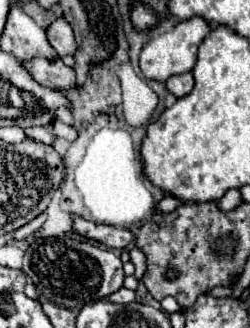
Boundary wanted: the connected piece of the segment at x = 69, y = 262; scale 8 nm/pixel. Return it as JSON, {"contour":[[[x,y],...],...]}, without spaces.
{"contour":[[[64,234],[56,238],[36,238],[24,254],[22,272],[36,284],[38,292],[46,300],[68,310],[108,298],[112,292],[120,290],[124,282],[122,262],[112,250],[88,240],[80,240],[74,234]]]}

